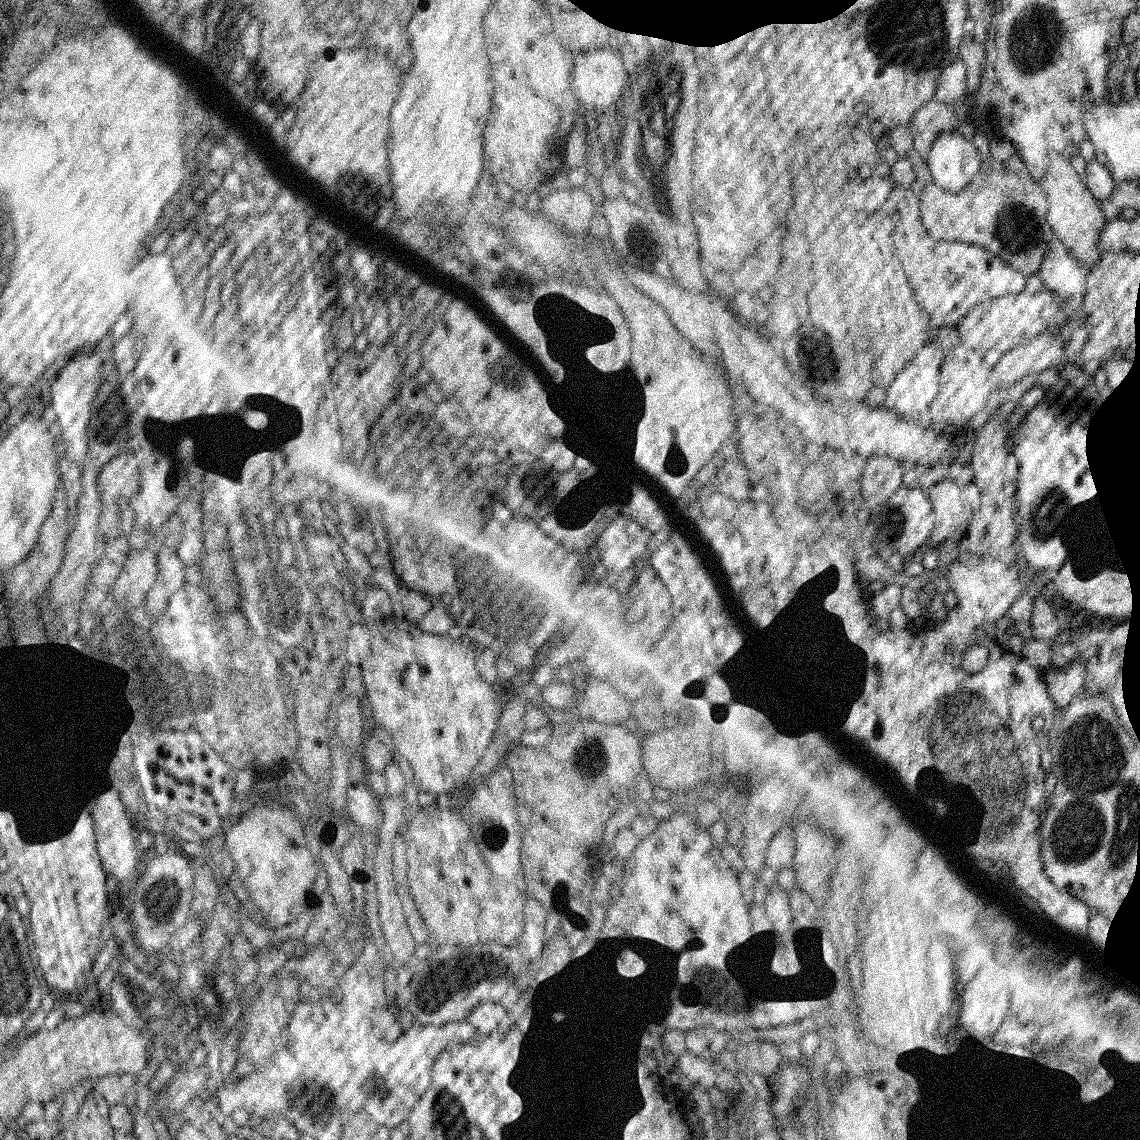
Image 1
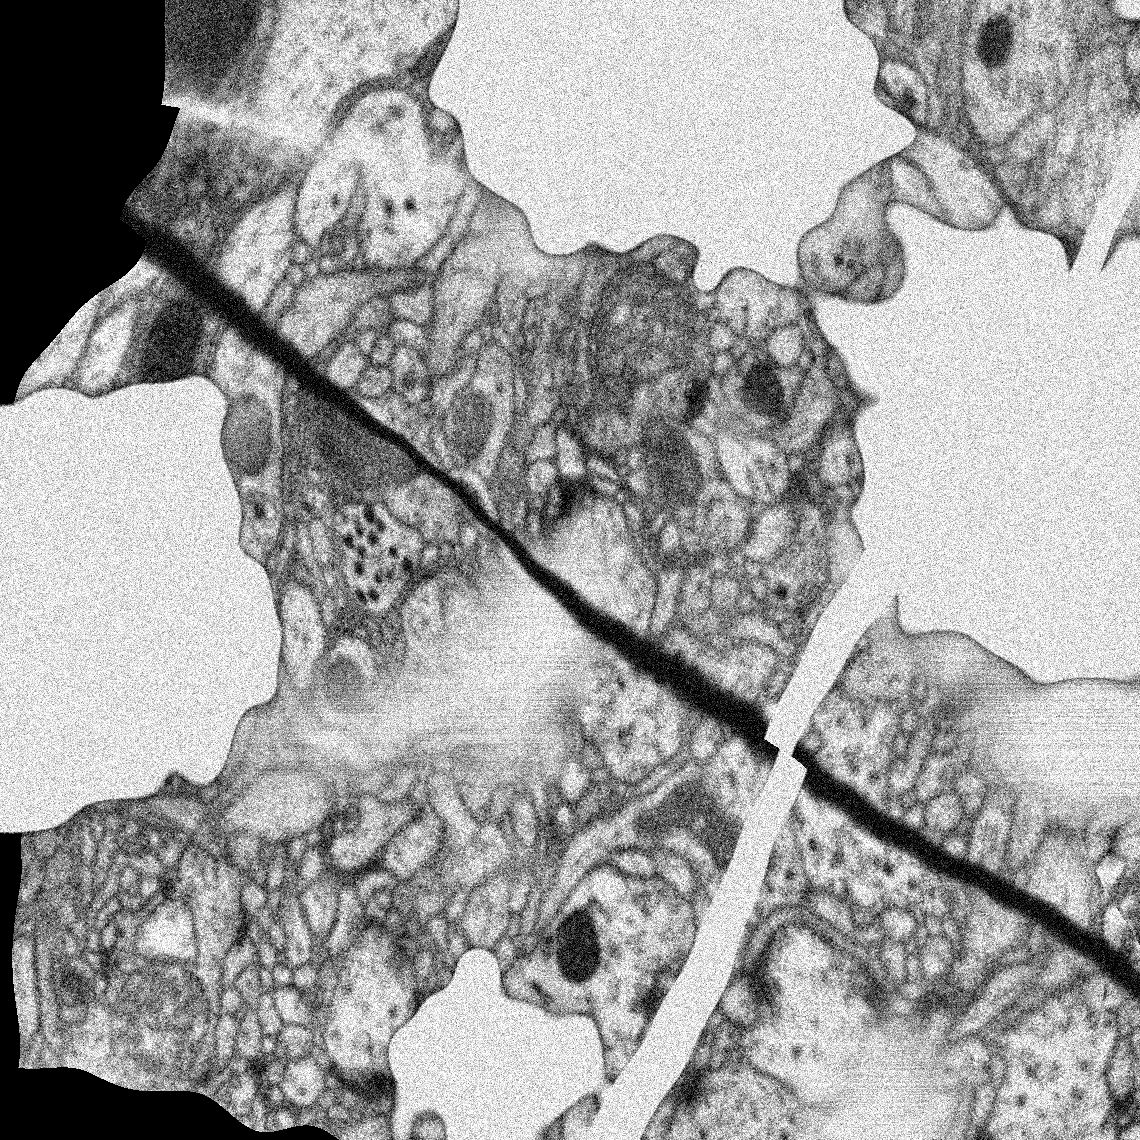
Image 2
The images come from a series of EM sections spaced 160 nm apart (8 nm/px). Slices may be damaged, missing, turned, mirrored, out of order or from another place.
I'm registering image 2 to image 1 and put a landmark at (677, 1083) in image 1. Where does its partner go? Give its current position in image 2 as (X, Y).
(848, 971)

